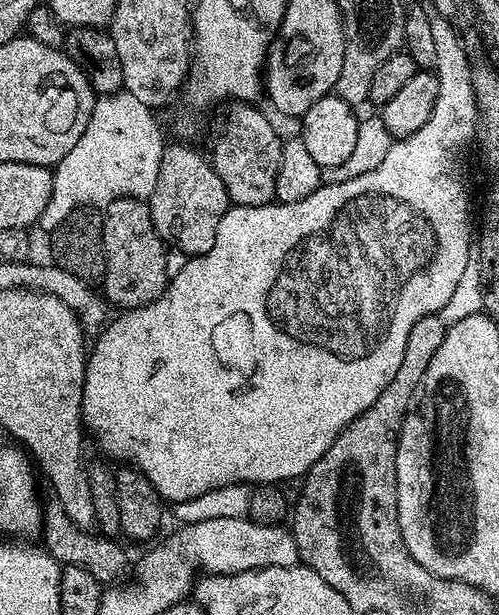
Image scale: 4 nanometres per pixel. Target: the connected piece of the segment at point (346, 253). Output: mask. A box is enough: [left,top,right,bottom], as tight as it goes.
[80,16,480,503]

